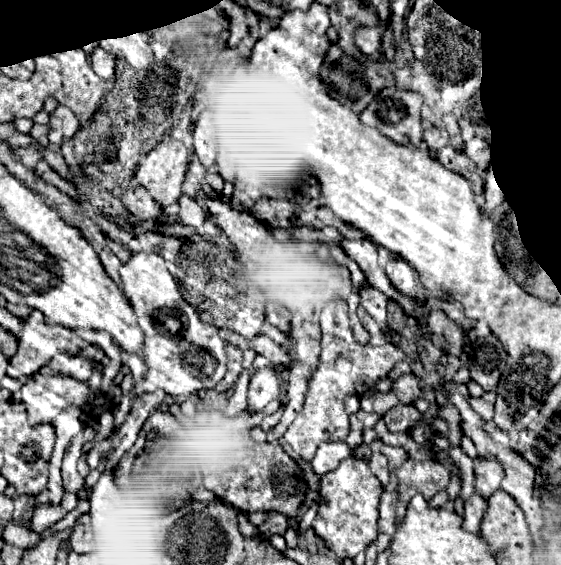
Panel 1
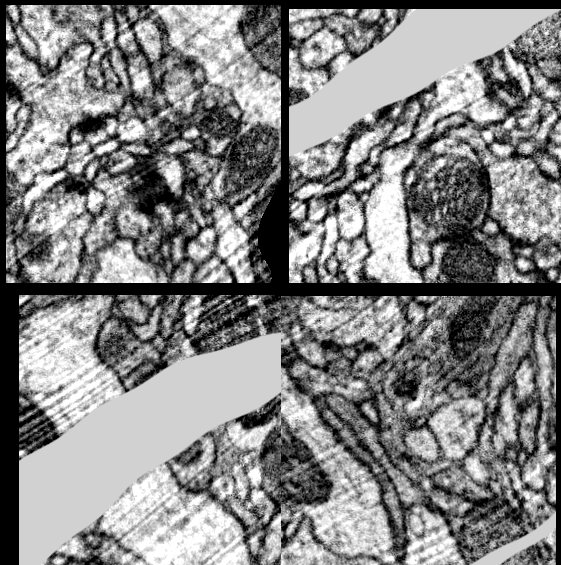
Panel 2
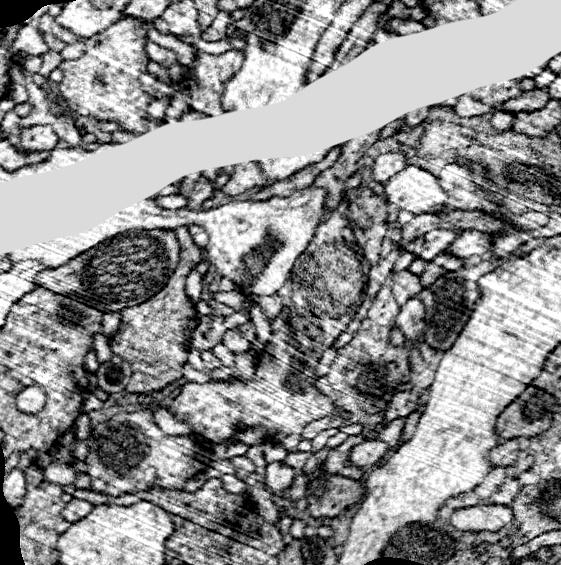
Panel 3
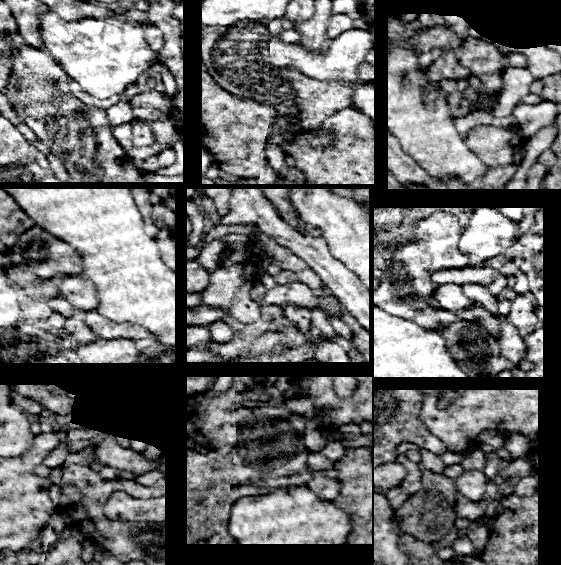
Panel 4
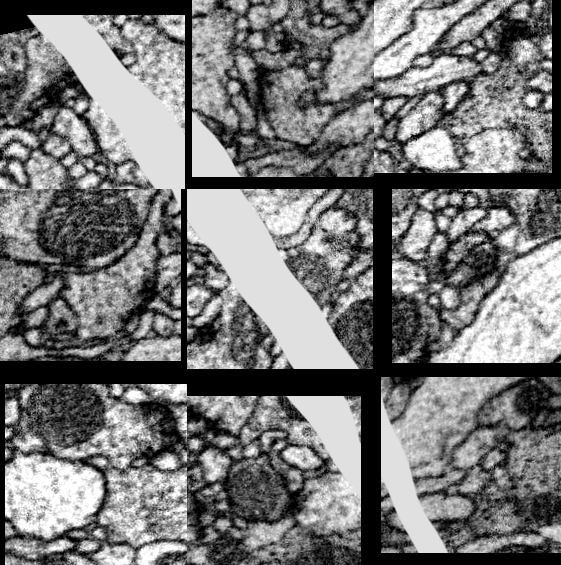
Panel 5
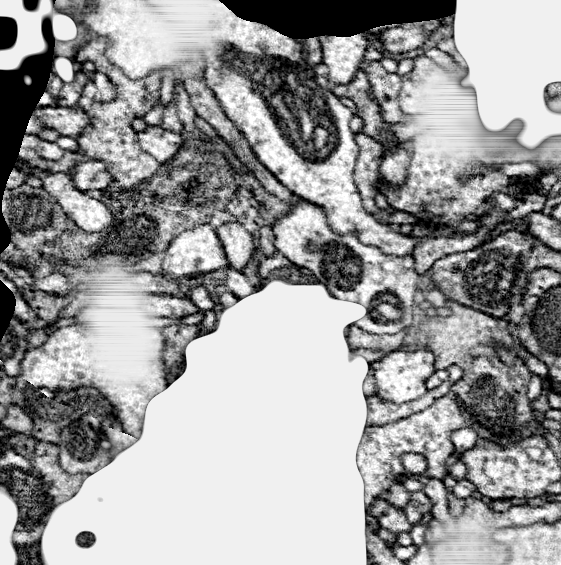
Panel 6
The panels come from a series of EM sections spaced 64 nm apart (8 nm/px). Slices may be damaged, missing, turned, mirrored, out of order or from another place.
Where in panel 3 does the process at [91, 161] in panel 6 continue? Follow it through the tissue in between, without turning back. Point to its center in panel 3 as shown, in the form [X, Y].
[502, 120]

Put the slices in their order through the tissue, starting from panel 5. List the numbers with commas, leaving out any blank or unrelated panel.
5, 4, 3, 2, 1, 6

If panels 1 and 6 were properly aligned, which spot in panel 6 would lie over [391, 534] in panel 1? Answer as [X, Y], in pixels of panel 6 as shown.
[535, 513]

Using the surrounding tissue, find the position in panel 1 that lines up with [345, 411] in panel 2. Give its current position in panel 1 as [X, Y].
[52, 184]

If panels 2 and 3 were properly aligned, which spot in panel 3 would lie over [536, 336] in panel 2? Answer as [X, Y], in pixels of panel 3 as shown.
[527, 242]

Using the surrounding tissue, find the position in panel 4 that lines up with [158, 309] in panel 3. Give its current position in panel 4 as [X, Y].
[229, 105]

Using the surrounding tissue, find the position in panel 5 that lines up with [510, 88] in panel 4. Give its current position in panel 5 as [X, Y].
[266, 25]

